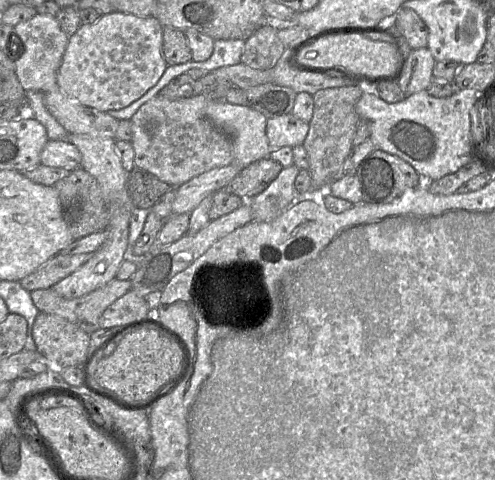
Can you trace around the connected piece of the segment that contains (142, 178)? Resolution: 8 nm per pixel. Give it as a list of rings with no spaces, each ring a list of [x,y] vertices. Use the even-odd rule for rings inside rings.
[[[138,167],[128,172],[127,190],[136,208],[150,210],[158,198],[171,188],[169,184]]]

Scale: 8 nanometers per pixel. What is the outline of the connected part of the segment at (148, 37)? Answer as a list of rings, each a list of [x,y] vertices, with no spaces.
[[[111,12],[92,24],[81,25],[69,37],[57,72],[59,89],[100,112],[120,110],[156,85],[167,68],[163,56],[163,26],[154,16]]]

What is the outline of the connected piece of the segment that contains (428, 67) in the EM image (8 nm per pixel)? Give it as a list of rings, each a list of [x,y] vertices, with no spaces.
[[[428,47],[412,49],[405,58],[398,81],[406,96],[428,90],[433,80],[435,59]]]

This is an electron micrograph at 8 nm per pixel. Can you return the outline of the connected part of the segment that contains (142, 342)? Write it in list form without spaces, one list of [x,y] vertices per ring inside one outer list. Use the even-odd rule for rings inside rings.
[[[144,325],[119,338],[98,354],[88,368],[88,375],[95,389],[135,405],[148,402],[162,390],[171,390],[183,379],[183,368],[178,344],[155,327]]]

